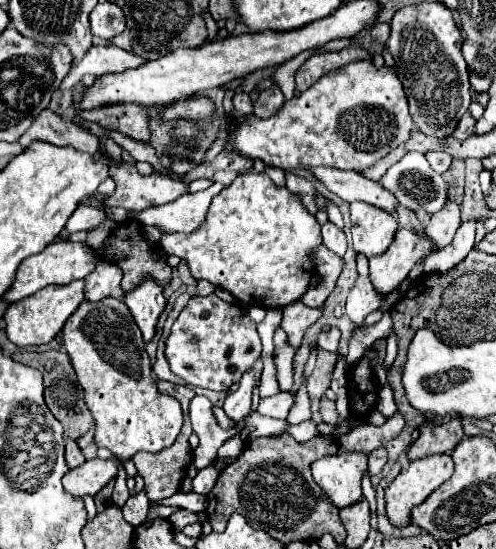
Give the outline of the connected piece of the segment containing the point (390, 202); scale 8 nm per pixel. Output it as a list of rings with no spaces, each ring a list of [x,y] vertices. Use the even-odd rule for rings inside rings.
[[[316,169],[312,171],[332,193],[342,197],[344,201],[364,201],[384,211],[394,211],[398,201],[386,191],[380,183],[356,173],[356,171],[332,171],[332,169]]]

